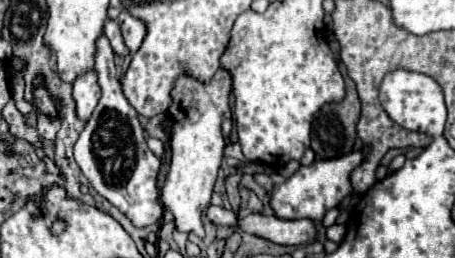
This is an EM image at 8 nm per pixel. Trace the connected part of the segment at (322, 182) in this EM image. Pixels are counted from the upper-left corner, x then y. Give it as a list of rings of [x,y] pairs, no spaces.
[[[363,145],[361,149],[351,151],[347,155],[341,155],[335,159],[319,159],[307,167],[299,167],[297,173],[293,173],[285,183],[281,183],[277,189],[271,191],[271,205],[275,209],[275,215],[281,219],[307,217],[315,223],[323,221],[323,217],[329,209],[337,207],[347,195],[353,193],[351,173],[363,161],[367,161],[367,155],[369,155],[369,147]]]

